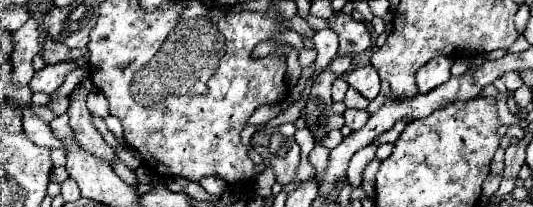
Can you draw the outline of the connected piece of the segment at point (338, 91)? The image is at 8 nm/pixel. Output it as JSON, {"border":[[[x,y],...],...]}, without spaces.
{"border":[[[338,76],[338,78],[334,80],[334,84],[332,84],[332,100],[334,100],[334,102],[344,100],[346,90],[348,90],[348,82],[346,82],[342,76]]]}

